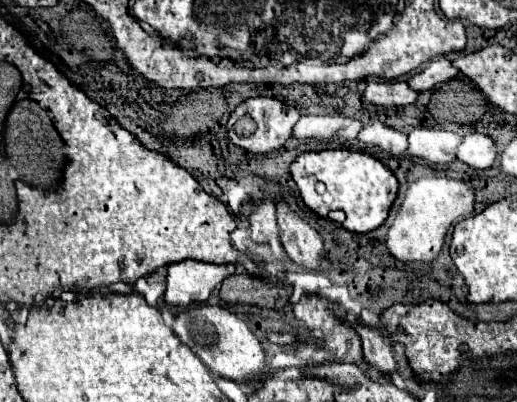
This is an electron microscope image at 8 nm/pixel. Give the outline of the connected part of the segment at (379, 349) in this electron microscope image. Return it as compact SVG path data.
M357 322L355 330L361 336L365 360L369 360L383 374L395 372L397 364L395 364L395 358L393 358L393 344L385 342L385 336L377 328L365 326L363 322Z

